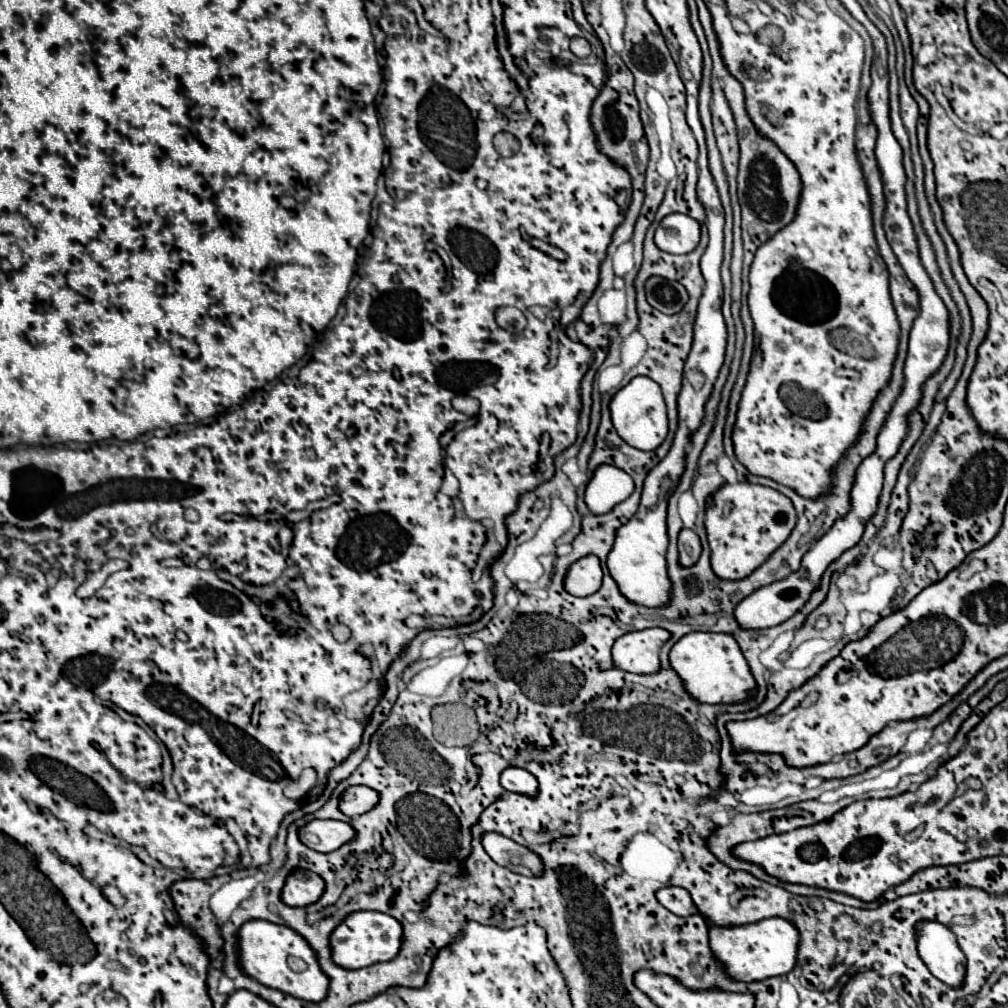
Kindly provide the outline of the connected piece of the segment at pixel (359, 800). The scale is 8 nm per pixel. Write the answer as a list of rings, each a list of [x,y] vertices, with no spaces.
[[[349,786],[339,798],[339,810],[347,816],[369,812],[379,802],[379,794],[367,786]]]

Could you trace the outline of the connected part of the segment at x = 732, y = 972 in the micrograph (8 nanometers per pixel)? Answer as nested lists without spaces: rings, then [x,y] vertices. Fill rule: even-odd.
[[[767,918],[747,926],[710,926],[709,942],[715,960],[723,964],[723,970],[729,978],[755,982],[771,976],[783,976],[793,970],[799,932],[791,922],[783,918]]]

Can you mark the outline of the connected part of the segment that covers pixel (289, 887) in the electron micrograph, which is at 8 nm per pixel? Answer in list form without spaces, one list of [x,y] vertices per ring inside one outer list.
[[[295,868],[285,880],[285,886],[281,890],[281,900],[287,906],[307,906],[319,900],[319,896],[323,894],[323,888],[325,884],[315,872]]]

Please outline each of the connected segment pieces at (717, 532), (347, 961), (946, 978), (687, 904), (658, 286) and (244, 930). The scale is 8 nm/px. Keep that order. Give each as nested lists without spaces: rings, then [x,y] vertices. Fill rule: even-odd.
[[[721,486],[711,496],[707,504],[707,516],[705,516],[713,572],[723,580],[741,580],[749,576],[789,538],[795,522],[797,522],[797,514],[791,500],[777,490],[765,490],[765,486]]]
[[[351,912],[333,932],[331,932],[331,958],[337,966],[347,970],[365,968],[377,962],[393,960],[399,954],[403,938],[401,924],[383,912]]]
[[[919,922],[919,956],[935,978],[951,988],[961,988],[965,982],[965,954],[961,952],[955,934],[939,922]]]
[[[665,887],[655,892],[657,900],[674,914],[686,917],[697,913],[689,892],[682,887]]]
[[[651,276],[645,282],[645,296],[647,296],[647,302],[663,314],[681,312],[689,300],[687,290],[681,284],[669,282],[659,276]]]
[[[265,920],[245,922],[239,928],[239,966],[249,978],[253,978],[269,988],[291,994],[295,998],[301,998],[307,1002],[321,1002],[327,996],[329,978],[321,972],[315,952],[307,946],[307,942],[297,932],[293,932],[287,926],[277,926],[277,924],[265,922]],[[289,956],[301,958],[307,964],[307,968],[303,972],[293,972],[287,966]]]

